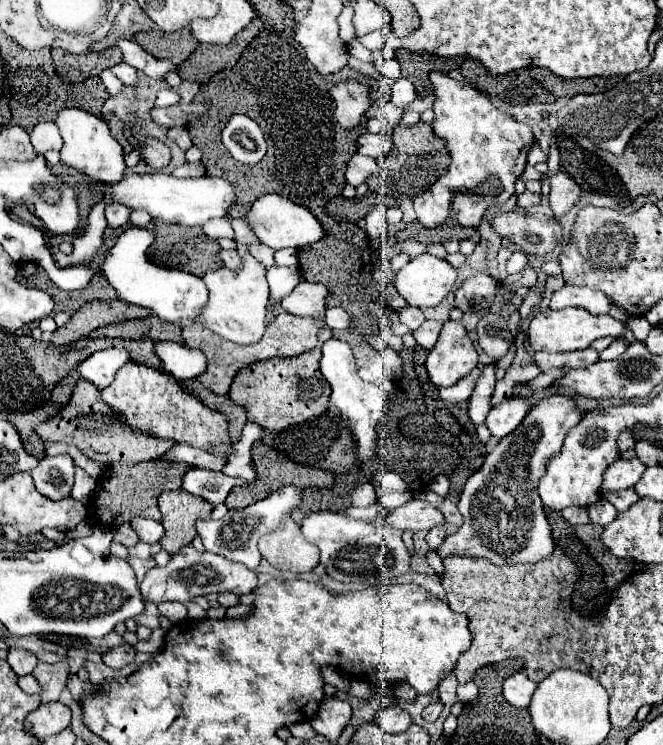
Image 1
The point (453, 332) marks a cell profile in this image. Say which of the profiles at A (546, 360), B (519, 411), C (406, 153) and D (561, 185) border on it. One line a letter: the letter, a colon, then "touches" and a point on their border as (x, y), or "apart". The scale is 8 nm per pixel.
A: apart
B: apart
C: apart
D: apart

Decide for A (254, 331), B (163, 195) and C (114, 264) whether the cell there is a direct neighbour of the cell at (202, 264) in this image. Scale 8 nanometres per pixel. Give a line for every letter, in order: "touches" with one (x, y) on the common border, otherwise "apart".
A: touches (212, 270)
B: touches (176, 223)
C: touches (165, 267)

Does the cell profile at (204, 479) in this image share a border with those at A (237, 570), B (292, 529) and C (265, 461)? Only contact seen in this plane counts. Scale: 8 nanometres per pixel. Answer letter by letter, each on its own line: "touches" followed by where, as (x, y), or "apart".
A: apart
B: apart
C: touches (232, 488)

